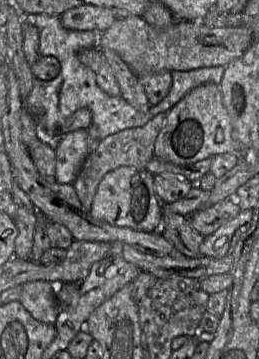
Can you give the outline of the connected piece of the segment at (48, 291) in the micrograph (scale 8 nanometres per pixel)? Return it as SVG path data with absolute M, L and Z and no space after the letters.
M35 280L21 285L20 302L31 316L42 323L54 324L60 310L56 285Z

